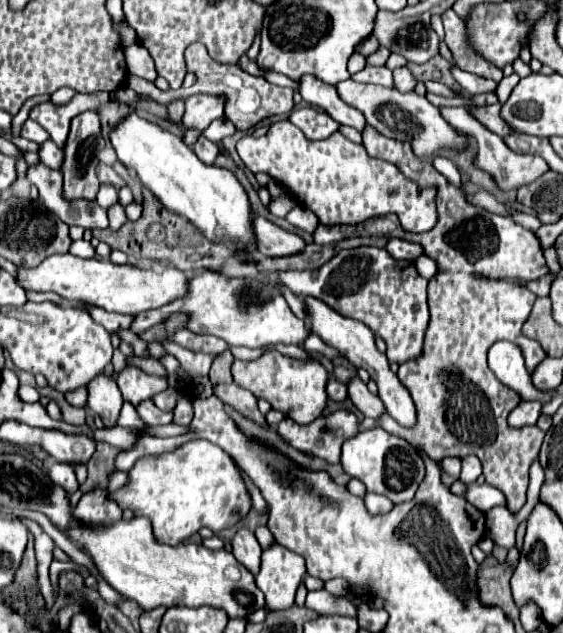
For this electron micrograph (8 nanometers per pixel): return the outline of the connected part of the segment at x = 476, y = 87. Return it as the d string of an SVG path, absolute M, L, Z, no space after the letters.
M451 65L451 75L453 79L461 85L461 89L469 95L475 95L475 93L485 93L485 91L495 91L497 83L489 81L489 79L483 79L479 75L473 75L473 73L467 73L463 69L459 69L457 65Z

